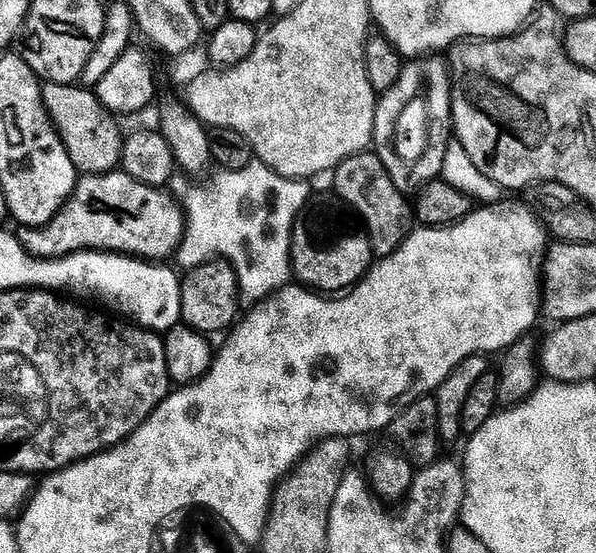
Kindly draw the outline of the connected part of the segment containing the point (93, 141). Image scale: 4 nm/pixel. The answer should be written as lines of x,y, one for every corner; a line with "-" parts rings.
48,83
43,87
43,103
47,106
51,123
59,130
61,141
80,176
109,175
122,164
125,131
119,128
120,120
112,115
110,109
99,100
99,96
94,90
82,85

